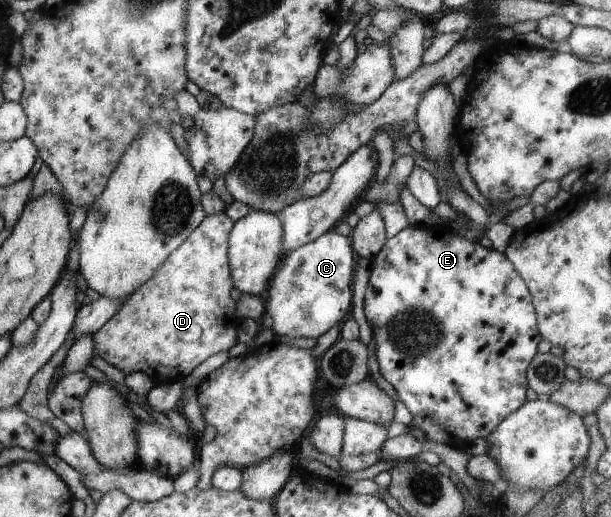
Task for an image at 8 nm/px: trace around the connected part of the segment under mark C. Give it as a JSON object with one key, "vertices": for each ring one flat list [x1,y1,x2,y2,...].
{"vertices":[[331,229,320,234,315,240,283,254,272,274,263,299,264,313,272,320,270,329,275,335,292,338,315,338,333,326,339,326,349,315,352,306,352,278,354,274,355,252,351,248,349,236,341,236]]}

